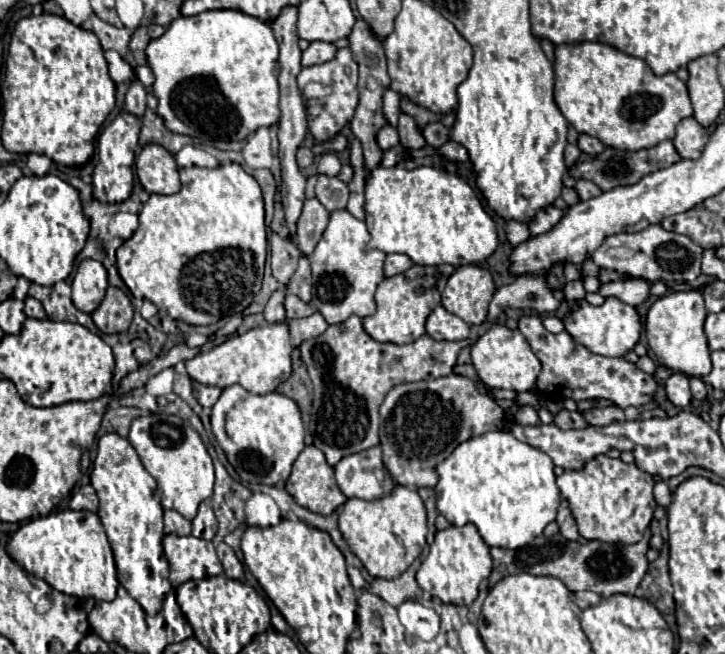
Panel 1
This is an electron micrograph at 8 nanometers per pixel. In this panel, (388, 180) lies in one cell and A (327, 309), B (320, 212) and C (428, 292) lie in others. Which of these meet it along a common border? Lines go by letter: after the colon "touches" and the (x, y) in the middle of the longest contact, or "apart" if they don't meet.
A: touches (370, 239)
B: apart
C: touches (435, 265)

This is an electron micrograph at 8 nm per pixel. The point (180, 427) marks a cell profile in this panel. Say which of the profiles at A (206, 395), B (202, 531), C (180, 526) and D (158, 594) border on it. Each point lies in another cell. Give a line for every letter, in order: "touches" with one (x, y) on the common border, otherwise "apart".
A: apart
B: touches (198, 507)
C: touches (179, 513)
D: touches (147, 472)

